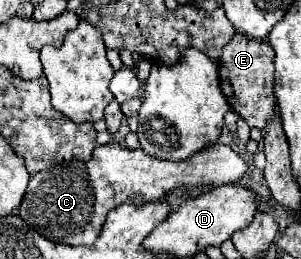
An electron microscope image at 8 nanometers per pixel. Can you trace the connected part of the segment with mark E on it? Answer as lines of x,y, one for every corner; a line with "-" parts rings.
235,34
233,40
223,48
219,58
221,88
229,106
249,124
249,128
263,130
275,116
275,94
273,94
273,48
267,40
255,40
243,34

